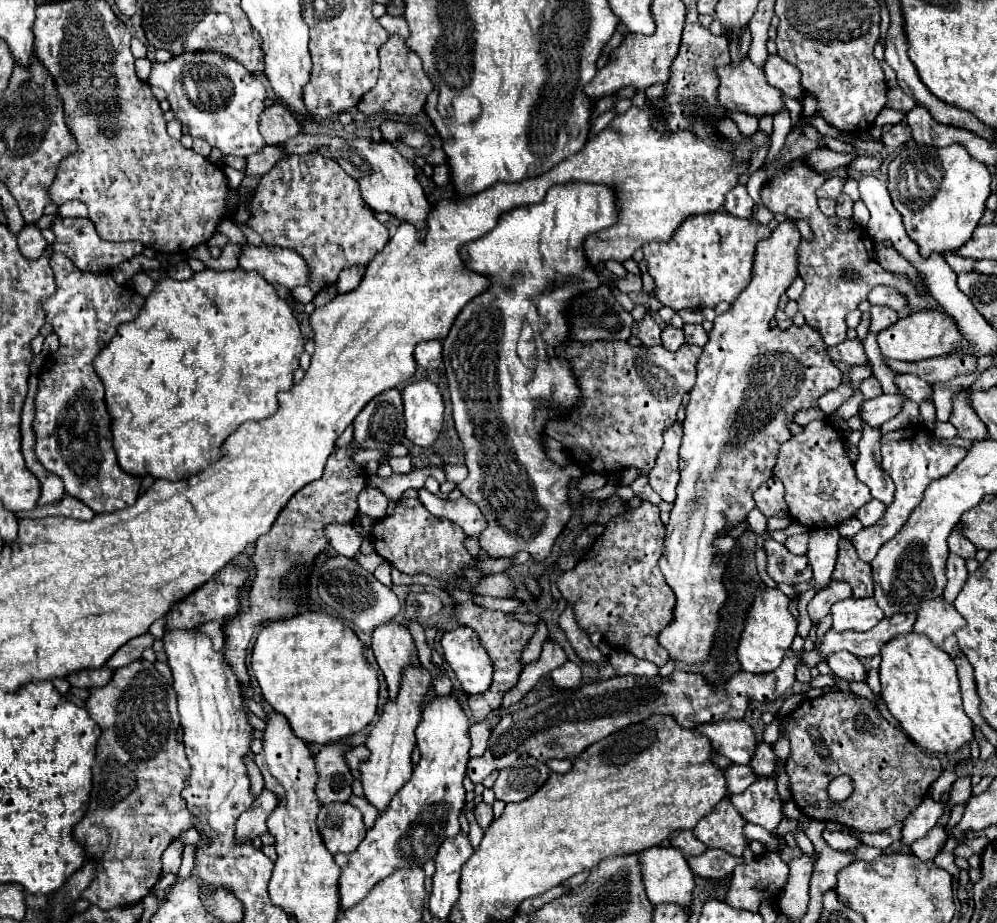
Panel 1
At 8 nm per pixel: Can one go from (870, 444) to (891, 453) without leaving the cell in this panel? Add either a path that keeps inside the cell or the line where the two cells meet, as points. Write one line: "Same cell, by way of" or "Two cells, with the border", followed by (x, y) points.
Two cells, with the border (883, 436), (880, 451), (881, 467), (895, 484), (893, 502), (890, 506), (886, 507)

